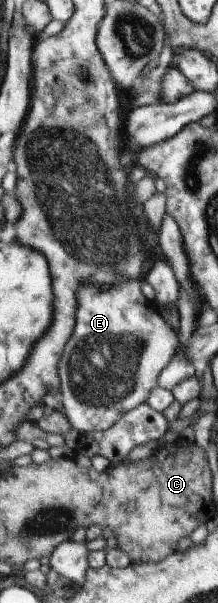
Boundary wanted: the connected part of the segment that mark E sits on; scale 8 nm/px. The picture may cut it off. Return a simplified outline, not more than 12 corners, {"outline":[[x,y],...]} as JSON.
{"outline":[[142,281],[83,282],[58,368],[82,437],[147,402],[180,347]]}

